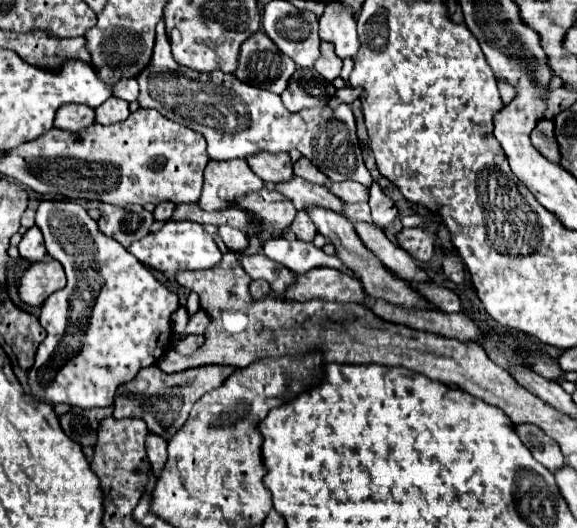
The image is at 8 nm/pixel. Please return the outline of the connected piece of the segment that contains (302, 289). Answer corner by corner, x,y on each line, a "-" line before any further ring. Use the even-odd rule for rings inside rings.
330,267
310,269
304,275
296,275
294,283
286,289
284,299
288,301
308,301
314,297
326,301
340,301
340,303
360,303
364,301
362,283
342,271

